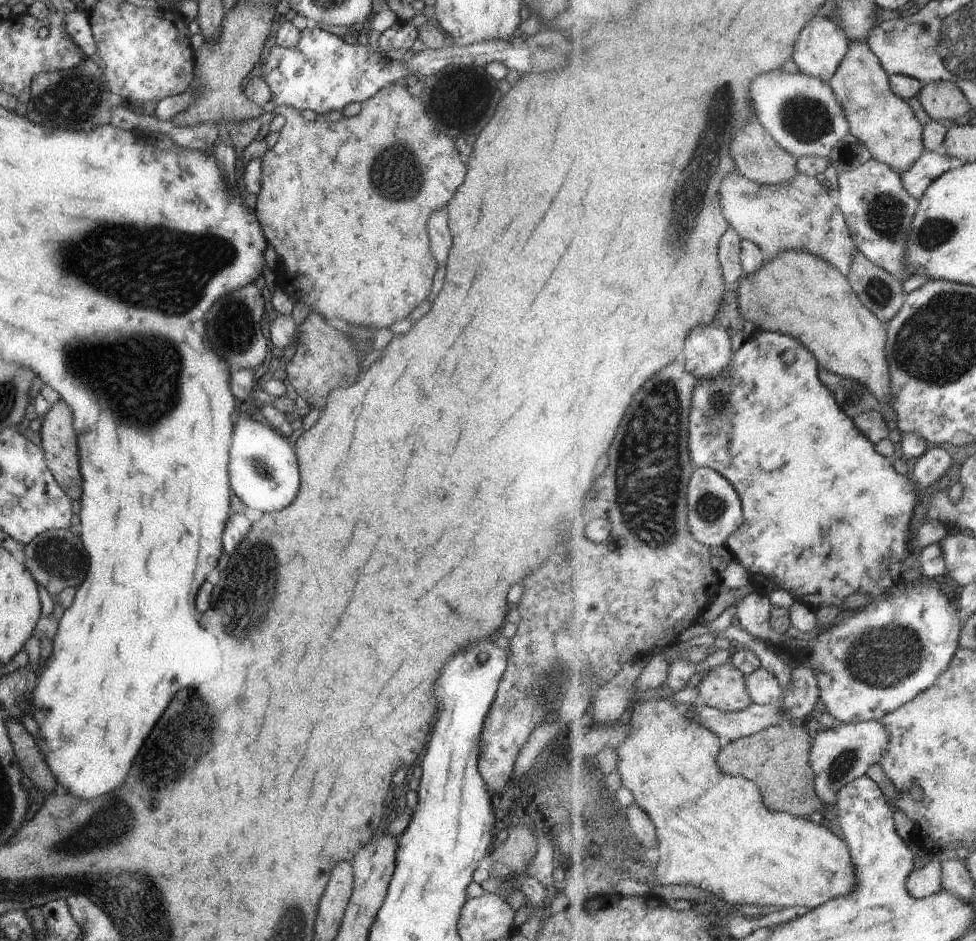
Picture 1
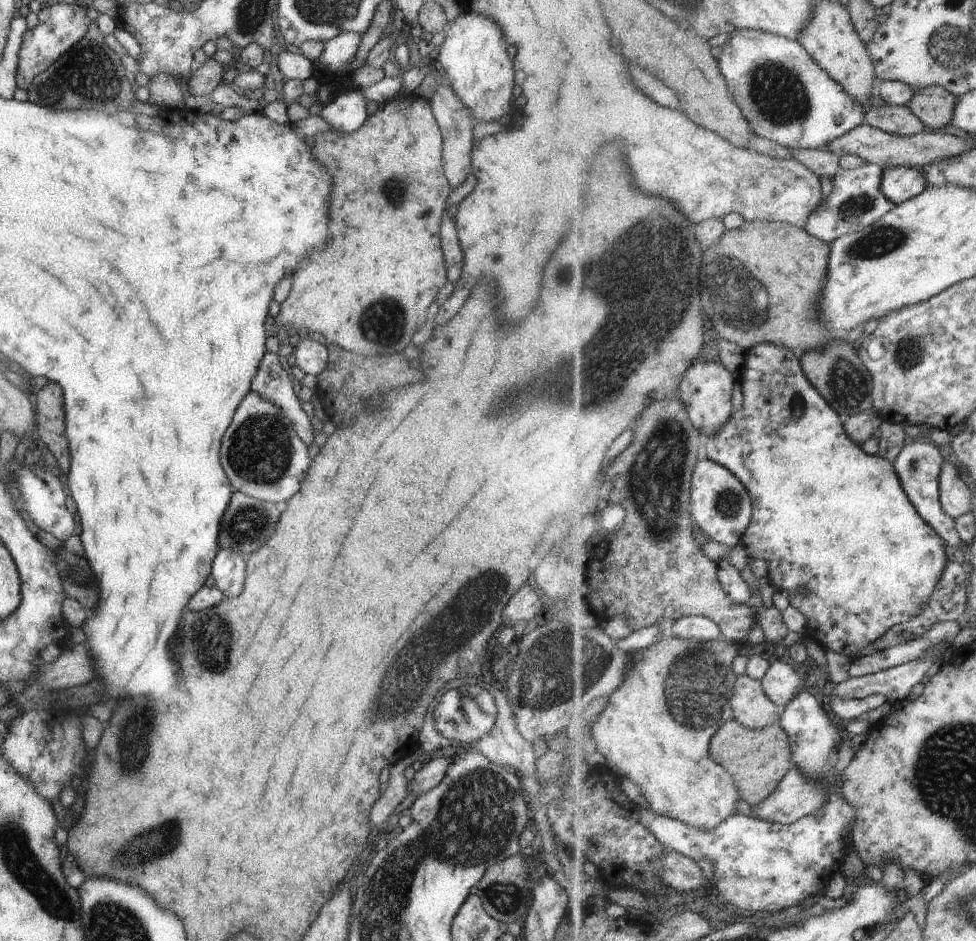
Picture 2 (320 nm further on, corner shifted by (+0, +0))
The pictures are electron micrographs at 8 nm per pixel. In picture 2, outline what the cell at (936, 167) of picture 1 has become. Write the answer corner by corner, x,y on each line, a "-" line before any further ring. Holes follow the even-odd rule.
897,165
883,169
880,189
885,197
898,205
919,196
927,186
920,169

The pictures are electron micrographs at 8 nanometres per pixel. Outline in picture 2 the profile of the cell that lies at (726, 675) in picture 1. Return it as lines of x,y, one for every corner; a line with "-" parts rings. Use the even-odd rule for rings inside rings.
747,674
739,675
732,683
731,704
734,718
751,730
761,730
779,721
777,705
767,696
762,681

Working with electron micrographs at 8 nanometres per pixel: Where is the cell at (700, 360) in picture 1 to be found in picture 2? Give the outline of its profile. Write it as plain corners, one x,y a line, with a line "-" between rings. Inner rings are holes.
707,361
694,364
687,369
680,386
681,399
688,410
693,426
698,429
703,438
721,433
734,414
731,398
736,382
732,372
729,372
721,362

